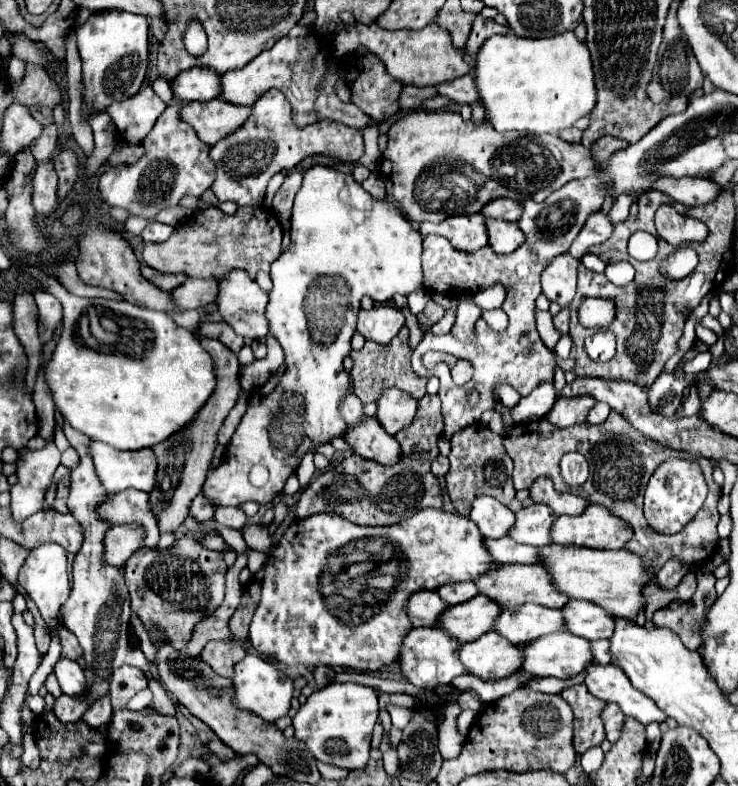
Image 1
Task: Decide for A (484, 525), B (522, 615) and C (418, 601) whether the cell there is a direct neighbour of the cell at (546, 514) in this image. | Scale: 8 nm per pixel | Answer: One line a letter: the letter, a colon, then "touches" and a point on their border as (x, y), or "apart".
A: touches (512, 524)
B: apart
C: apart

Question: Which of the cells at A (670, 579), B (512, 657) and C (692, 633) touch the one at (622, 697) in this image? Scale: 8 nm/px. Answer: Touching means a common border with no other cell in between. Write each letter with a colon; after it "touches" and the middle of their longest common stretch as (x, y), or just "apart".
A: apart
B: apart
C: apart

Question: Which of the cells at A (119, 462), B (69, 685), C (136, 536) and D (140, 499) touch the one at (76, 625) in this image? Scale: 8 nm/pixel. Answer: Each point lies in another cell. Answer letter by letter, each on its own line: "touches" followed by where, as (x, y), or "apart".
A: touches (95, 469)
B: touches (87, 688)
C: touches (104, 550)
D: touches (102, 515)

